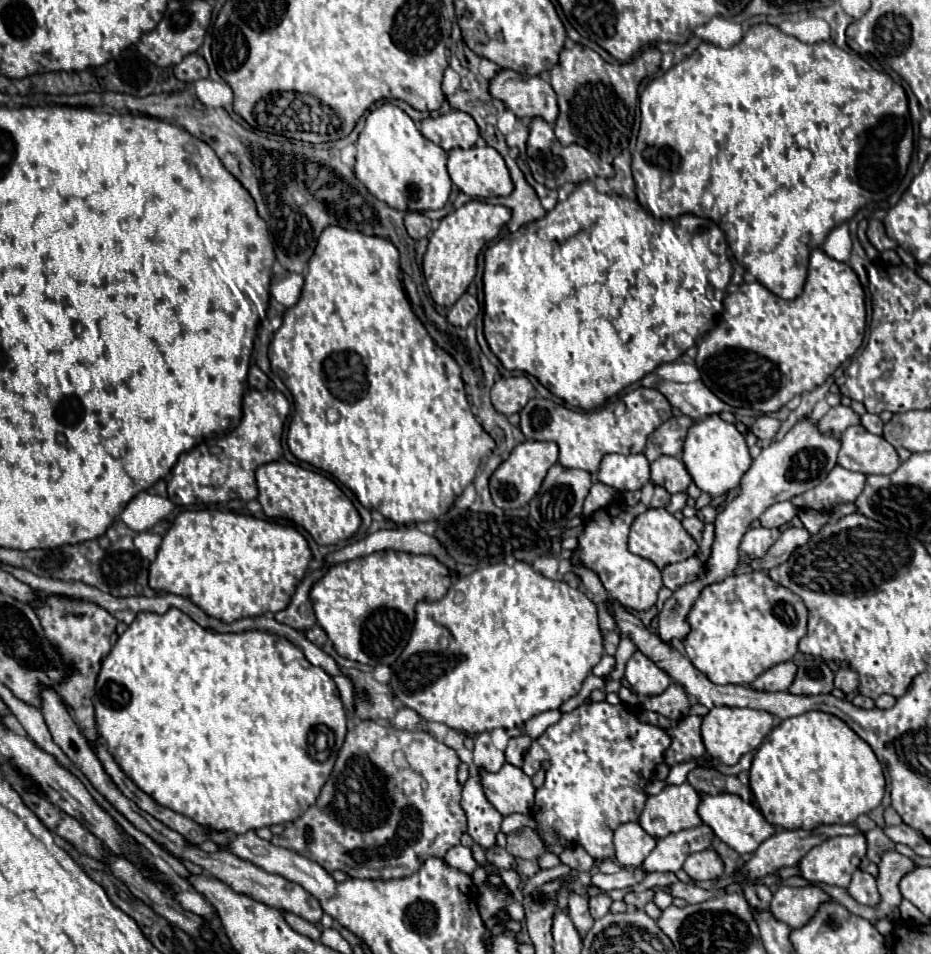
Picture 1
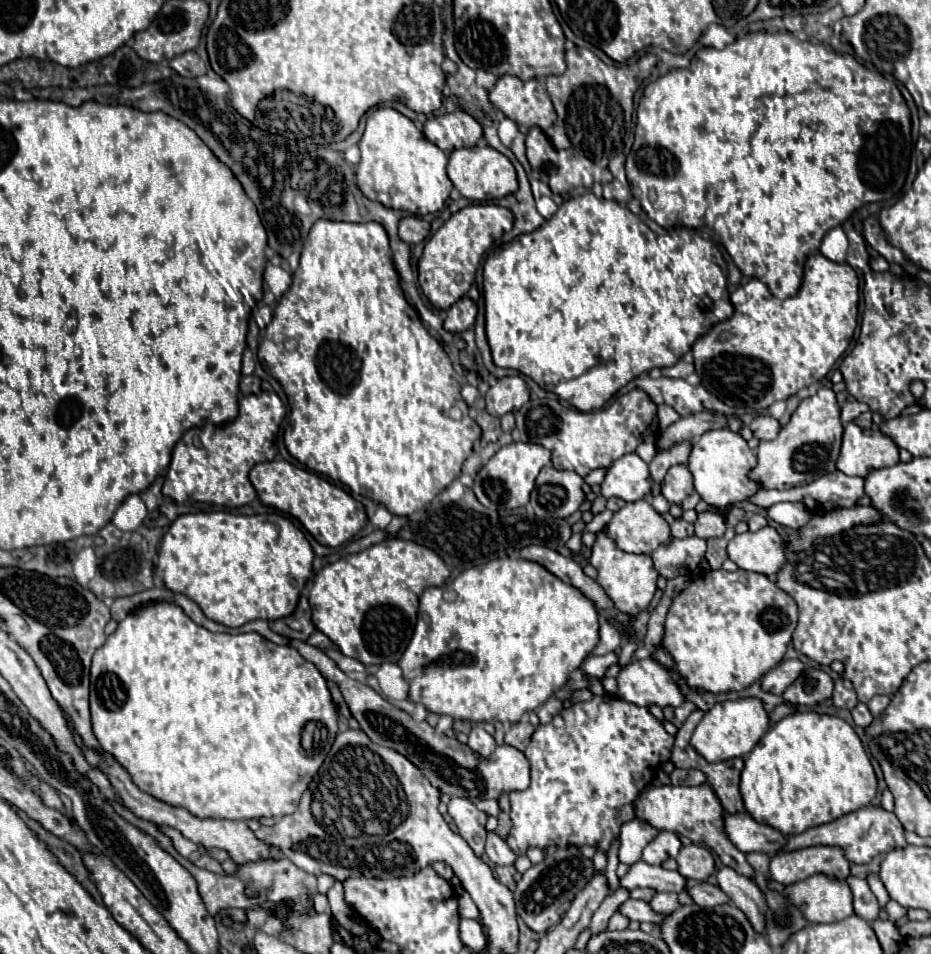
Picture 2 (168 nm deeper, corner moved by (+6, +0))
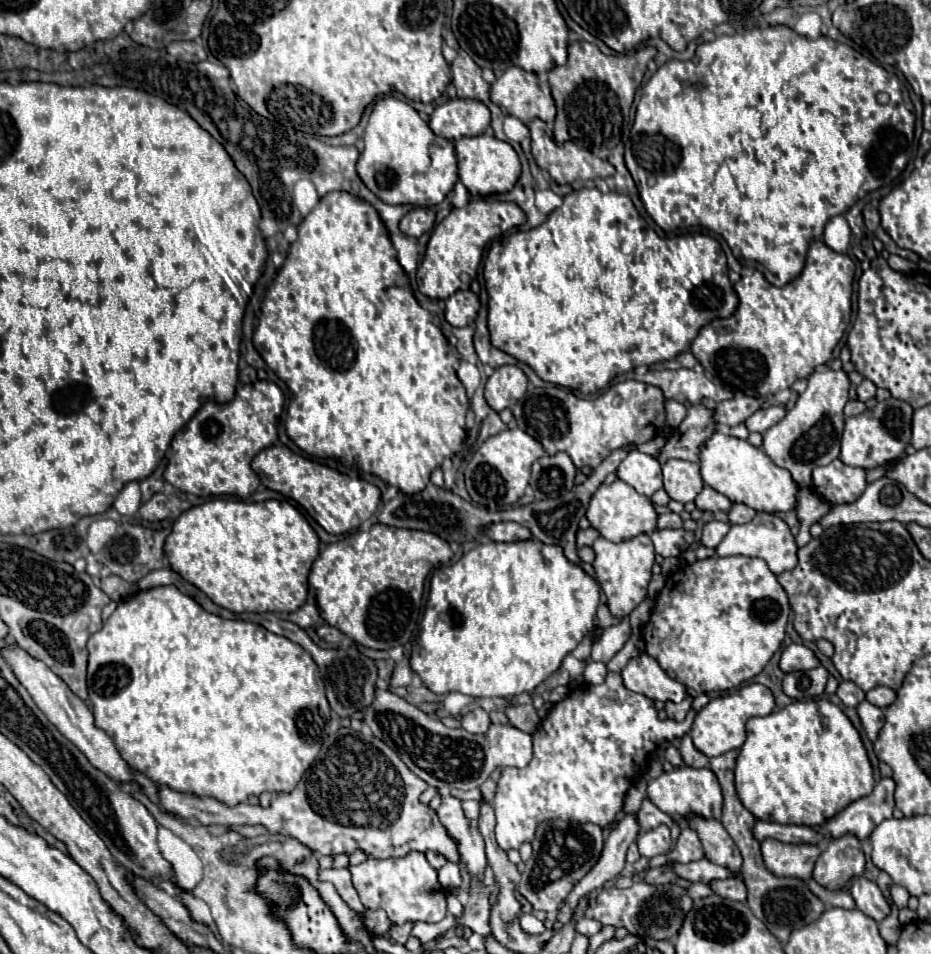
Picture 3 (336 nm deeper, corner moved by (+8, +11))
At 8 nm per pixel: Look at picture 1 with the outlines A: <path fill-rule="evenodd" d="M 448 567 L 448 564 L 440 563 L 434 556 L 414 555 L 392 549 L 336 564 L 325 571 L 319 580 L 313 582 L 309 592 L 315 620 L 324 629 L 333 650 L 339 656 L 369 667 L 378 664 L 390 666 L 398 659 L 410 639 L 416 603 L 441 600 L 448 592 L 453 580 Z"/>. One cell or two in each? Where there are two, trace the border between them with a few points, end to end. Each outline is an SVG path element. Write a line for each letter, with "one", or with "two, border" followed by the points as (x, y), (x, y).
A: one

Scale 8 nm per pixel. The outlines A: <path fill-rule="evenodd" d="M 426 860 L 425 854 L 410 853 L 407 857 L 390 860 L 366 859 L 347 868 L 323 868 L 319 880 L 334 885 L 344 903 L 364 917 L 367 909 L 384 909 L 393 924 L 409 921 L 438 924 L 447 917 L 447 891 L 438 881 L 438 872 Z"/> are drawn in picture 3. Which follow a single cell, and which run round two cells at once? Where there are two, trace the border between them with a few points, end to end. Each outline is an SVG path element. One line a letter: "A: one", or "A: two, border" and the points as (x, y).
A: two, border (347, 868), (353, 888), (366, 910)

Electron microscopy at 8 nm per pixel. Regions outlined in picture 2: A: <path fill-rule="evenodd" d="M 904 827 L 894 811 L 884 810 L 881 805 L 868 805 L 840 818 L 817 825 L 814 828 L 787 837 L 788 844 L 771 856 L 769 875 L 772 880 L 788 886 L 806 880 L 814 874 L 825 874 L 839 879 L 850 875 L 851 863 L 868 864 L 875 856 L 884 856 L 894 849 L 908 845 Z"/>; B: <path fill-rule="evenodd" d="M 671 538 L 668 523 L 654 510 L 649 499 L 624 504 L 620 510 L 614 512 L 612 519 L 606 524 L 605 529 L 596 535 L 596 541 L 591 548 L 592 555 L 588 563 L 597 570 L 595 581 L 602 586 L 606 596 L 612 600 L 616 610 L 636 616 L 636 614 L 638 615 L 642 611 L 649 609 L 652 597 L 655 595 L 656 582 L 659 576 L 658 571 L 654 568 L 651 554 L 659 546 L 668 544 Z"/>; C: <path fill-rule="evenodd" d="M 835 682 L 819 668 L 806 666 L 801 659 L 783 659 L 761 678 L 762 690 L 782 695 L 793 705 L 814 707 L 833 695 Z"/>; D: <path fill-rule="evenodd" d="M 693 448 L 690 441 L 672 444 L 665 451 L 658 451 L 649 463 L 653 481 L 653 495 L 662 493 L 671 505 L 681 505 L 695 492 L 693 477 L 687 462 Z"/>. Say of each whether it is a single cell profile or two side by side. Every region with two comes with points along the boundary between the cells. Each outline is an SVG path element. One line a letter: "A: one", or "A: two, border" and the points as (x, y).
A: two, border (782, 850), (821, 844), (837, 846), (843, 851), (843, 855), (850, 863)
B: two, border (605, 530), (605, 533), (623, 551), (648, 553), (650, 555)
C: two, border (806, 666), (794, 681), (780, 694)
D: two, border (686, 465), (677, 463), (667, 470), (659, 483), (661, 492)

